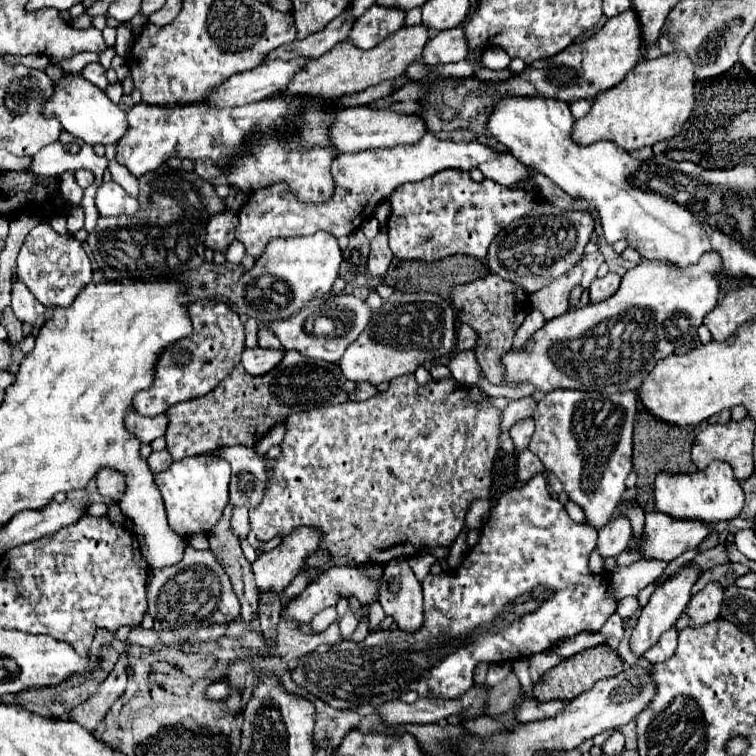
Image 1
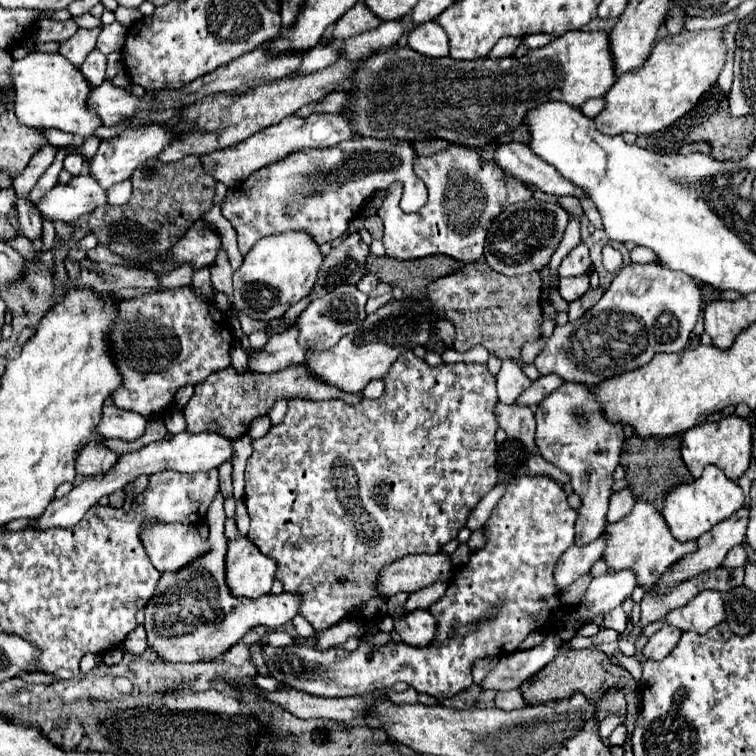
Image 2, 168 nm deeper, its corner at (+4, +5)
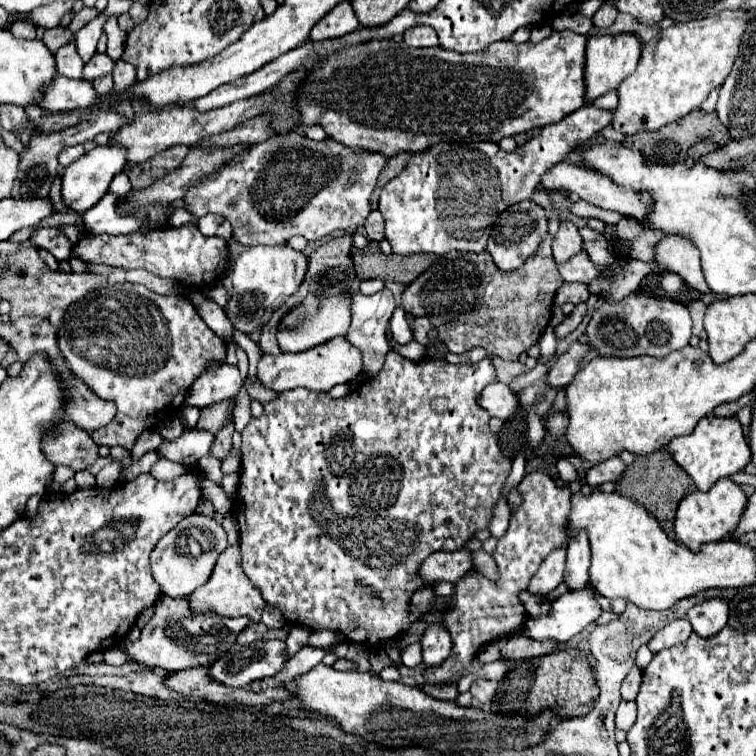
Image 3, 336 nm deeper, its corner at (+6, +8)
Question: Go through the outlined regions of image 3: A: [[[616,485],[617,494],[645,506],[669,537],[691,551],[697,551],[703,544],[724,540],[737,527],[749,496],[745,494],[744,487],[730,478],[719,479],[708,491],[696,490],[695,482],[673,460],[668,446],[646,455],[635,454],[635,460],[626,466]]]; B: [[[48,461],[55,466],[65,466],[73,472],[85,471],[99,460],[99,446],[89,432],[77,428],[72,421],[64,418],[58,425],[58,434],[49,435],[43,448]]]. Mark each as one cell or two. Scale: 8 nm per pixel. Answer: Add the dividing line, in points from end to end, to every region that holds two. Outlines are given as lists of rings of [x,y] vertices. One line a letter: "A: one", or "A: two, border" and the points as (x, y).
A: two, border (696, 490), (689, 492), (676, 507), (673, 520), (675, 538)
B: one

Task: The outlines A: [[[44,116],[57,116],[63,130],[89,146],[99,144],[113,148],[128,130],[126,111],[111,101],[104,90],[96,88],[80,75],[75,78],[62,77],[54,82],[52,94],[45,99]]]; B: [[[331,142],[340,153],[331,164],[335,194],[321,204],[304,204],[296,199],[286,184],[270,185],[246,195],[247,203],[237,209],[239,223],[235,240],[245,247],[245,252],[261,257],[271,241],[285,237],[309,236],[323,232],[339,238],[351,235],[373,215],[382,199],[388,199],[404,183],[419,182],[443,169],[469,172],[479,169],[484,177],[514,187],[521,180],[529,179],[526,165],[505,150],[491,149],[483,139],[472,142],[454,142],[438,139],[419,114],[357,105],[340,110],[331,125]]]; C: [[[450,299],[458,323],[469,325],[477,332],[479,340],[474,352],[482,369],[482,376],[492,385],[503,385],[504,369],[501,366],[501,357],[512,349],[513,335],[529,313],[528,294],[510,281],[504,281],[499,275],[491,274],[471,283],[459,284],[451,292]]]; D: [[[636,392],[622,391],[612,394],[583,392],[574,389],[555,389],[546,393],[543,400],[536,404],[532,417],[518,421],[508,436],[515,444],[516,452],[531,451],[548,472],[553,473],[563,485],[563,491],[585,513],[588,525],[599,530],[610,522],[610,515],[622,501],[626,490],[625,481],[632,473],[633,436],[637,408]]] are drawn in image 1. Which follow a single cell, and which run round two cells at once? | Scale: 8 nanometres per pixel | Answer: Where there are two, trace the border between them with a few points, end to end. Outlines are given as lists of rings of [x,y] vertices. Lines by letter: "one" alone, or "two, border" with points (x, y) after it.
A: one
B: two, border (429, 132), (413, 144), (369, 148), (342, 152), (340, 154)
C: one
D: two, border (532, 417), (534, 430), (527, 445), (528, 449)

